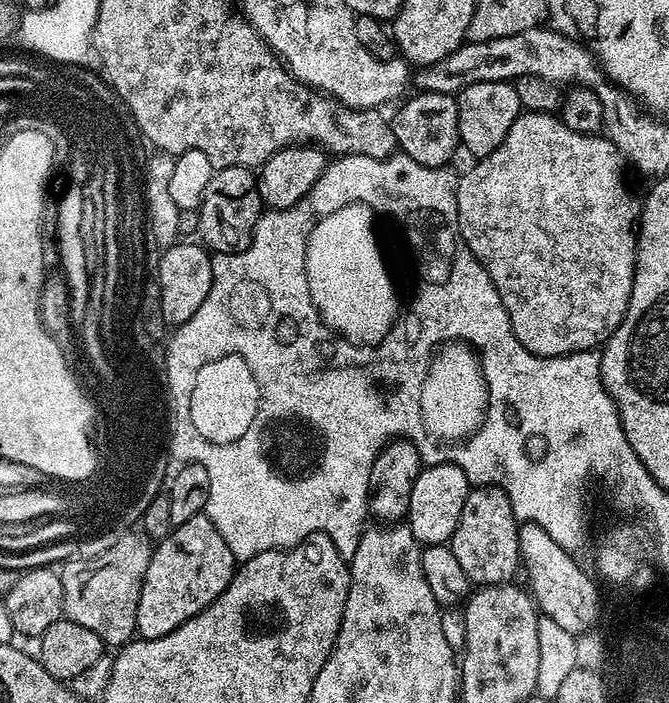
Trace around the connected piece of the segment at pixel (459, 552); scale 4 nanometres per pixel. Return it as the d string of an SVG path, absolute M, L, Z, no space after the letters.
M469 491L468 497L470 502L465 502L462 506L462 514L460 515L460 521L458 526L454 530L450 541L450 547L454 558L458 560L458 566L468 576L469 581L473 585L483 586L486 584L506 584L513 579L512 576L521 567L520 563L520 541L518 539L518 522L506 522L504 520L504 526L502 526L502 516L498 514L500 510L494 510L492 512L492 504L498 506L498 502L492 502L492 494L490 494L490 500L482 500L482 494L476 496L473 492Z

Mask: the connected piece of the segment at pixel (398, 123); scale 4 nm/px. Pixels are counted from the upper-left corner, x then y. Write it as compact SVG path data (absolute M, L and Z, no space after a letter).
M417 91L414 95L416 96L409 95L399 105L401 108L397 110L396 117L391 117L390 120L399 151L405 156L414 158L414 162L422 166L445 167L449 163L448 159L455 154L456 148L458 152L461 147L458 134L457 97L447 96L441 92L422 91Z

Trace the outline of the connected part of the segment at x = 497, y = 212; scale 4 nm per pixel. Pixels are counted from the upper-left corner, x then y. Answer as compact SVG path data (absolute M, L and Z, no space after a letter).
M524 110L514 122L514 126L510 126L510 134L502 138L502 146L498 146L494 154L479 157L473 164L476 165L465 176L459 177L456 186L460 237L470 254L474 254L474 258L486 270L486 274L490 274L490 282L494 282L494 290L498 290L498 298L502 298L506 314L510 314L510 326L518 342L535 356L570 355L572 352L586 352L603 345L604 341L612 337L614 330L618 330L630 302L634 286L636 238L641 209L637 197L636 200L632 197L632 192L624 181L626 161L616 149L615 139L608 137L607 140L604 134L578 134L578 130L570 130L570 126L562 123L559 115Z

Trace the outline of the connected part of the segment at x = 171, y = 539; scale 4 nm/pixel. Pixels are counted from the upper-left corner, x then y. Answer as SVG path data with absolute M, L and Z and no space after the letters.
M207 514L195 516L175 525L172 531L152 549L150 566L146 566L146 578L142 582L142 598L138 600L136 632L145 640L162 638L170 634L178 626L182 626L182 622L194 618L220 597L226 586L230 586L237 567L236 555L232 553L230 546L226 546L226 538L218 534L214 522L210 522Z

